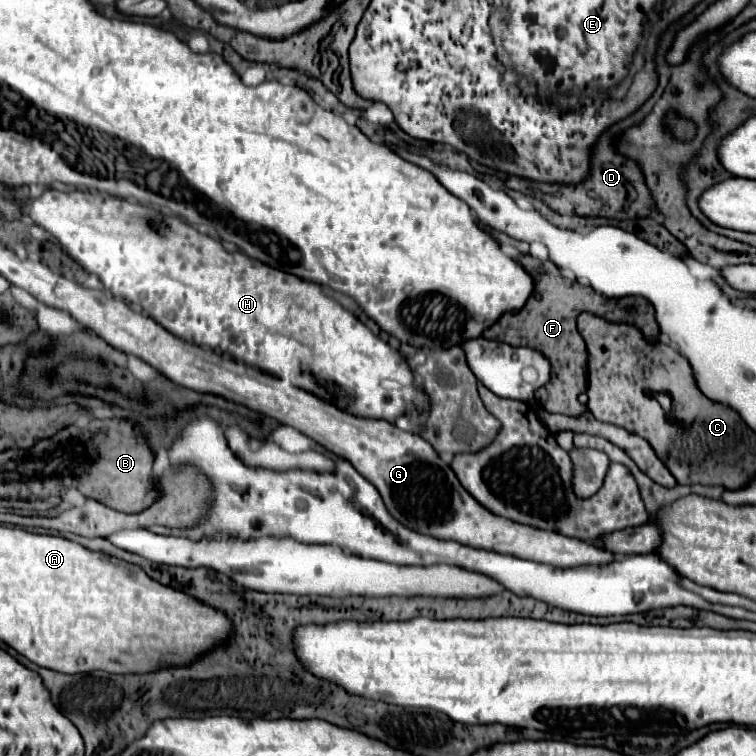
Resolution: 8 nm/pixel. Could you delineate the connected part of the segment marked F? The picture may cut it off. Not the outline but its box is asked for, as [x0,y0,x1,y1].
[485,256,659,416]

